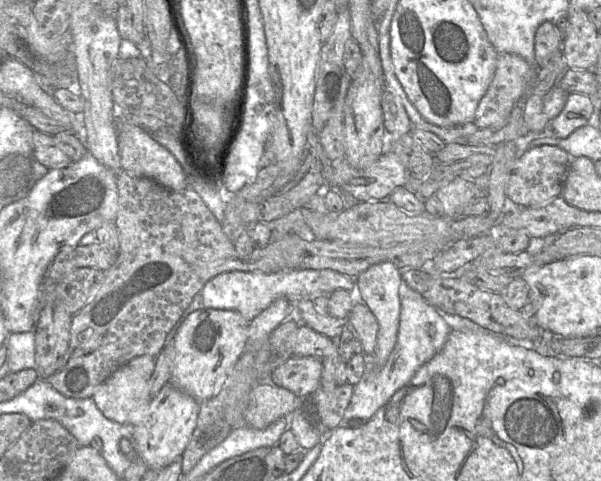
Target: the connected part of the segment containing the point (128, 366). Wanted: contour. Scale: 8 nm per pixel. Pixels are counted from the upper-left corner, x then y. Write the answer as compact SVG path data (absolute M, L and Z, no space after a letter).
M141 355L116 369L94 391L92 399L100 412L108 419L120 424L134 426L147 413L151 400L151 376L155 366L155 357Z

